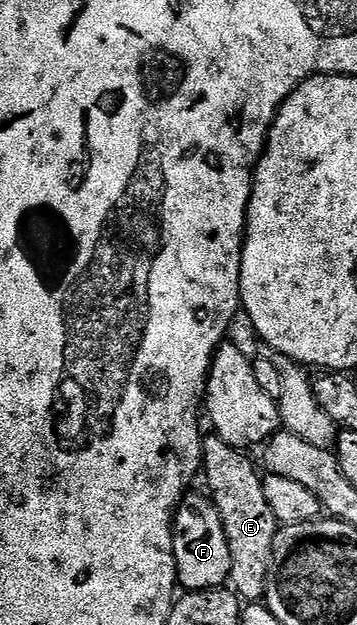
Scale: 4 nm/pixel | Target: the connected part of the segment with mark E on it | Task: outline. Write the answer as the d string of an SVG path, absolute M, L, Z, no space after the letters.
M215 434L206 435L202 439L201 454L203 476L209 479L208 495L221 516L225 537L229 543L229 580L231 585L233 584L232 591L242 601L260 601L265 595L265 587L269 581L269 562L273 559L273 545L277 542L279 527L275 514L263 494L262 477L257 477L257 472L253 469L252 462L245 457L248 455L244 451L232 448Z

